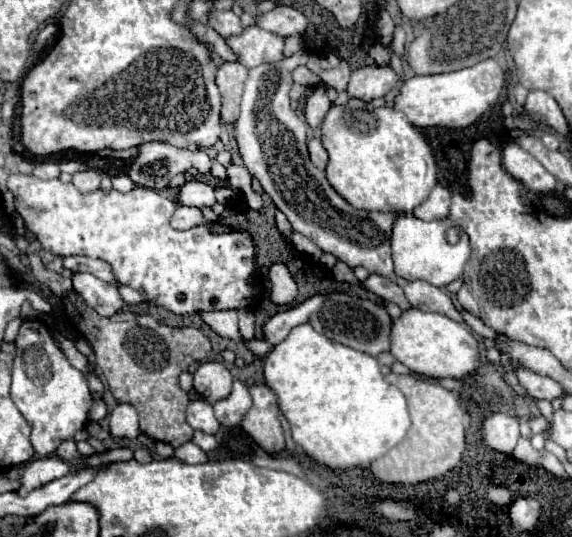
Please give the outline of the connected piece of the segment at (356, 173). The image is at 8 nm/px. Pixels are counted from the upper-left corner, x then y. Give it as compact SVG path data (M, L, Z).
M350 99L346 105L334 105L322 123L322 145L330 155L326 177L330 185L356 209L366 211L412 211L436 185L436 160L422 133L408 123L402 111L394 107L372 107L366 101Z

